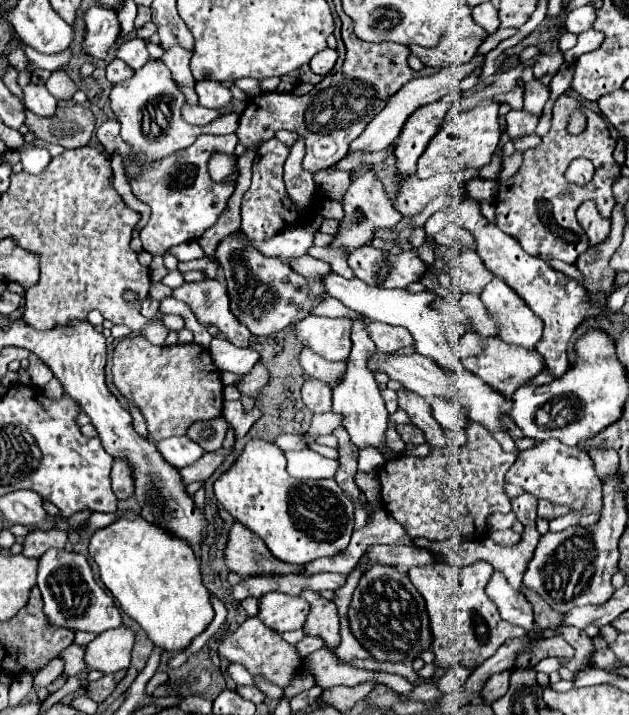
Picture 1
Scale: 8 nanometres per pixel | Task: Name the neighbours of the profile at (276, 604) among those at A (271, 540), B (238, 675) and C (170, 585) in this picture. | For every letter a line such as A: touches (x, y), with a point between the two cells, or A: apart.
A: apart
B: apart
C: apart

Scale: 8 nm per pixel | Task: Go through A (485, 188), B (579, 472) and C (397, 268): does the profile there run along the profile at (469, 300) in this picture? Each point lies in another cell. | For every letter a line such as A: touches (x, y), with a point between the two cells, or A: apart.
A: apart
B: apart
C: apart

